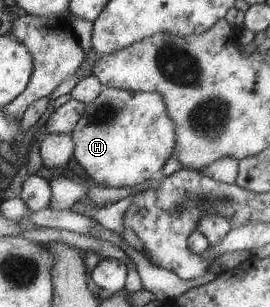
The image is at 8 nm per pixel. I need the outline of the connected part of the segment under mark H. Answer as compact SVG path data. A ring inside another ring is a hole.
M107 87L95 102L87 104L85 115L73 132L76 142L75 156L87 175L97 183L113 188L135 187L160 175L169 158L177 152L179 135L179 126L169 114L168 101L161 92L136 92Z

